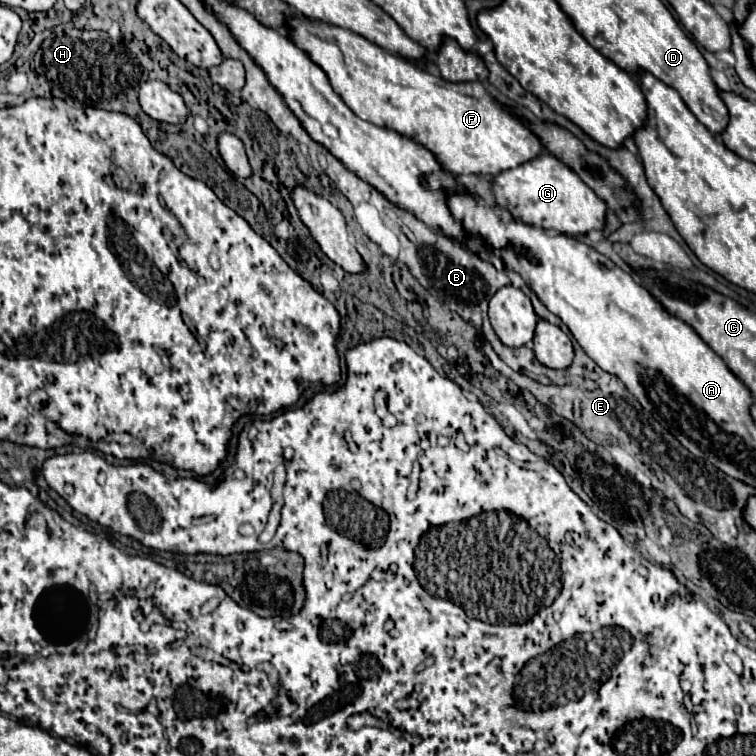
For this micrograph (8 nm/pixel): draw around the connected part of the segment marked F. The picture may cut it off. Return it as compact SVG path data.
M306 16L286 18L284 28L290 40L326 72L332 88L358 118L422 144L434 154L438 164L454 176L494 176L542 152L540 140L520 118L504 112L502 104L488 94L480 82L448 82L350 30Z

